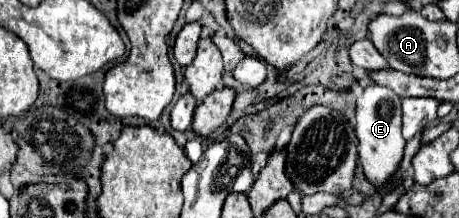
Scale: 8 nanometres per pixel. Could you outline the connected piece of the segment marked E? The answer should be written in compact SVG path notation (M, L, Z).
M367 86L363 94L357 98L357 138L359 138L359 162L363 164L363 172L371 184L375 184L381 192L389 178L397 172L399 162L403 158L405 140L401 136L401 98L383 86Z

